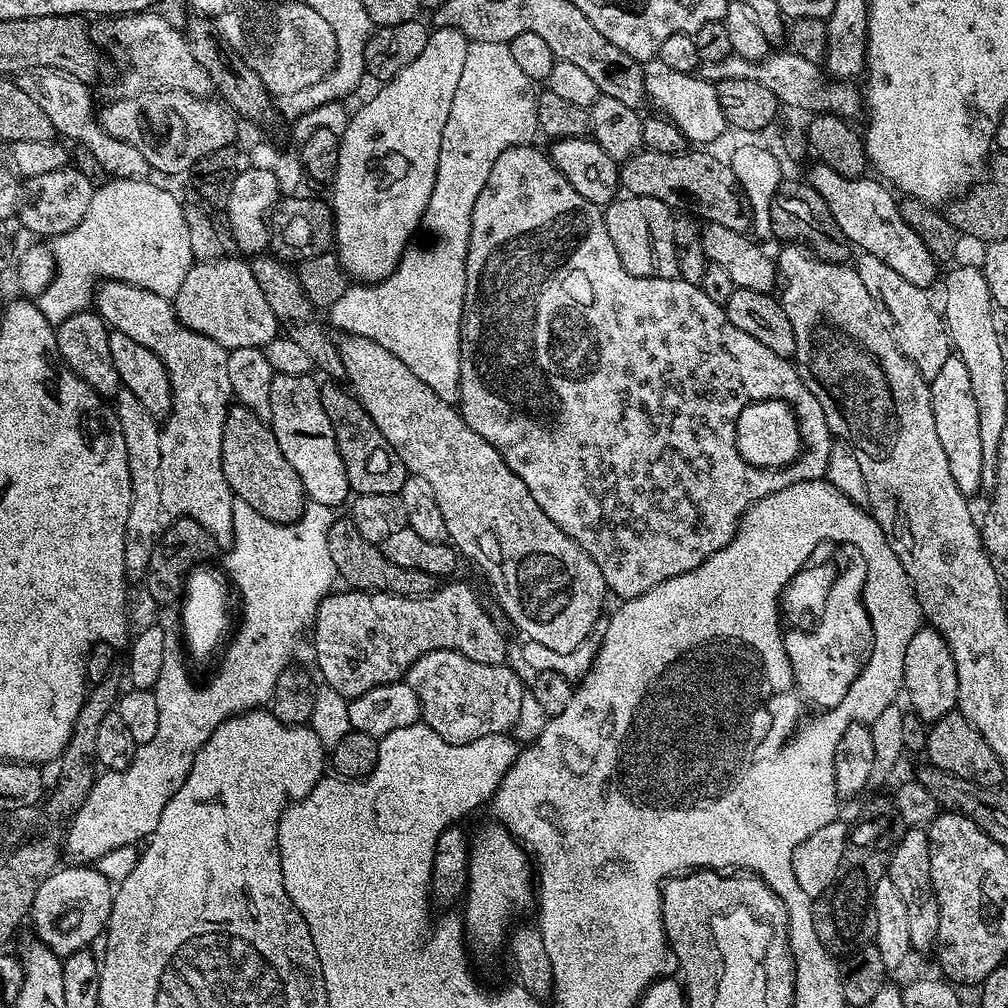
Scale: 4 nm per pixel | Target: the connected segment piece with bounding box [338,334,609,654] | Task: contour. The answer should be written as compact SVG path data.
M341 335L338 347L342 366L346 366L347 383L356 399L367 410L385 445L393 448L397 458L409 468L407 471L430 482L434 494L443 501L448 536L463 555L465 552L488 575L505 614L525 632L528 640L538 642L549 653L569 652L582 646L582 642L597 631L604 596L609 595L602 570L598 570L576 542L540 509L522 478L506 466L498 450L474 434L459 411L449 401L434 394L434 390L415 376L402 358L390 354L386 346L378 346L378 342L361 336Z

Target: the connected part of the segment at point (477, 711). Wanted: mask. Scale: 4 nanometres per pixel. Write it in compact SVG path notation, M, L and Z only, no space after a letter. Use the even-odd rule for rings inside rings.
M438 650L426 654L409 670L406 683L416 692L420 700L420 714L423 723L432 731L436 731L450 744L470 743L484 735L498 735L511 733L519 718L522 709L523 696L526 693L526 684L520 681L520 676L514 669L508 668L507 663L483 664L466 658L460 652Z

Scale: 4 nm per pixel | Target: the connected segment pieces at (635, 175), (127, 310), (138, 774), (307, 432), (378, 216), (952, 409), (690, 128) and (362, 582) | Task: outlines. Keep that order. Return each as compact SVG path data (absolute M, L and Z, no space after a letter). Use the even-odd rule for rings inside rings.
M641 150L635 156L619 165L619 187L629 196L658 198L662 203L676 206L676 203L688 204L701 216L701 221L709 224L721 224L734 232L743 233L749 227L746 204L742 199L739 182L728 162L719 164L704 150L685 150L674 153L658 153Z
M119 282L101 283L94 296L94 308L109 329L126 334L134 338L134 342L146 346L146 350L153 352L168 371L168 377L172 383L172 398L170 411L160 430L160 445L162 446L160 489L165 513L172 518L193 519L213 537L217 545L231 545L233 543L232 503L234 497L232 487L226 482L226 474L222 466L224 423L228 417L228 409L234 400L230 386L230 374L226 374L228 352L218 342L185 328L180 323L180 319L176 317L173 301L169 297L158 296L145 288L135 288L132 284Z
M240 564L231 565L236 575L236 584L244 595L244 621L224 656L224 665L220 673L213 678L212 684L205 688L195 688L188 672L184 669L185 649L182 647L182 636L179 631L170 626L164 628L162 642L162 668L154 687L158 702L158 728L154 730L154 738L150 742L139 745L132 753L132 761L128 763L125 772L97 775L92 781L88 797L84 799L81 808L67 821L68 833L64 836L62 852L69 856L71 863L76 866L88 866L99 862L106 854L119 848L139 845L156 833L158 822L162 818L162 810L166 810L166 802L182 790L182 782L190 774L196 761L196 755L202 746L214 734L218 726L222 726L232 717L241 712L250 712L267 705L276 693L281 683L280 675L292 656L292 647L296 644L296 635L304 623L309 623L321 600L333 591L337 580L332 577L333 568L244 568Z
M273 375L270 384L270 427L282 454L286 454L286 462L290 462L298 474L305 497L336 510L344 499L349 499L350 468L340 457L332 423L330 418L326 418L326 410L322 410L320 384L312 379L311 375Z
M437 28L429 35L425 49L406 70L399 72L393 80L387 81L383 85L381 92L376 92L360 109L351 113L347 127L342 130L340 136L340 153L338 154L338 166L336 167L336 177L333 178L330 185L332 191L332 200L330 207L334 213L334 252L341 264L344 266L345 273L356 282L379 282L384 280L395 270L400 262L400 257L404 255L409 247L412 235L415 234L416 228L421 227L424 219L424 212L428 209L430 196L434 190L436 181L436 167L438 166L438 154L442 146L442 138L446 130L446 122L450 118L450 106L454 102L454 90L458 90L458 82L462 79L462 66L466 66L466 54L468 53L469 37L463 36L456 28Z
M956 354L949 355L946 362L942 362L942 370L938 370L938 374L934 374L934 378L930 382L932 390L932 409L934 410L934 430L938 430L938 442L942 442L942 450L946 450L946 462L950 465L950 478L954 478L954 486L958 486L958 490L966 497L975 497L974 494L982 488L981 483L981 457L980 457L980 442L979 442L979 414L978 404L974 400L974 391L970 382L970 372L967 366L963 364L960 357Z
M663 66L645 71L644 94L647 103L653 104L655 111L661 117L671 120L674 126L683 134L685 141L696 146L708 146L726 132L722 106L718 106L718 94L713 81L705 80L701 75L670 70Z
M335 519L328 530L327 540L339 577L342 582L348 583L345 585L359 591L377 590L398 596L417 596L430 593L428 584L435 581L435 577L431 573L394 566L381 554L379 545L367 542L362 538L362 534L358 533L351 519Z

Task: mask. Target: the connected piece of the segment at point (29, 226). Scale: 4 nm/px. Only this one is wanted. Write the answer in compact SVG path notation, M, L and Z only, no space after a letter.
M65 166L58 170L50 170L50 174L38 174L27 177L23 181L19 193L18 217L20 224L28 232L36 236L52 236L59 238L73 232L86 218L86 210L90 210L94 183L84 172L73 166Z

